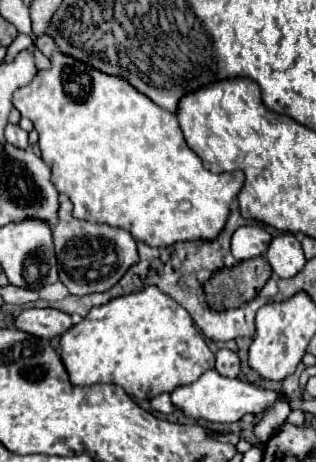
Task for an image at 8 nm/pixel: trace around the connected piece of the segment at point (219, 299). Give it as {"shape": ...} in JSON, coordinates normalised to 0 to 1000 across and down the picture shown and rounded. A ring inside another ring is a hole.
{"shape":[[[839,556],[756,565],[737,578],[680,587],[642,613],[642,643],[674,673],[744,669],[775,652],[820,639],[826,621],[851,608],[858,578]]]}

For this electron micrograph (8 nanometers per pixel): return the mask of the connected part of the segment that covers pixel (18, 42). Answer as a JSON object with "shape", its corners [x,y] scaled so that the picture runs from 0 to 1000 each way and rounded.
{"shape":[[[54,76],[54,84],[35,93],[35,102],[22,106],[22,128],[28,119],[54,119],[54,110],[73,110],[73,106],[92,106],[104,97],[104,84],[92,76]]]}

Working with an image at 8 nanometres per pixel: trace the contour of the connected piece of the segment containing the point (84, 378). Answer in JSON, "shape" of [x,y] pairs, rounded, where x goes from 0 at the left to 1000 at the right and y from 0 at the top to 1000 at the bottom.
{"shape":[[[491,617],[389,643],[364,643],[339,660],[294,665],[250,703],[193,725],[193,777],[231,833],[358,829],[389,838],[415,859],[459,868],[478,868],[509,851],[547,851],[554,838],[623,825],[655,799],[674,799],[680,790],[680,768],[661,760],[649,734],[617,712],[604,682]]]}

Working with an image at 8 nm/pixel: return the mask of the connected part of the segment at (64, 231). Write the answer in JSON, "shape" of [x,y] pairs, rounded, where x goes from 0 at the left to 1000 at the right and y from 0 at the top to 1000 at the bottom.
{"shape":[[[199,435],[187,448],[187,474],[161,491],[187,574],[187,608],[218,626],[225,639],[339,630],[383,604],[383,595],[396,595],[421,569],[434,569],[434,526],[396,496],[250,478],[225,465],[225,457],[225,435]]]}

